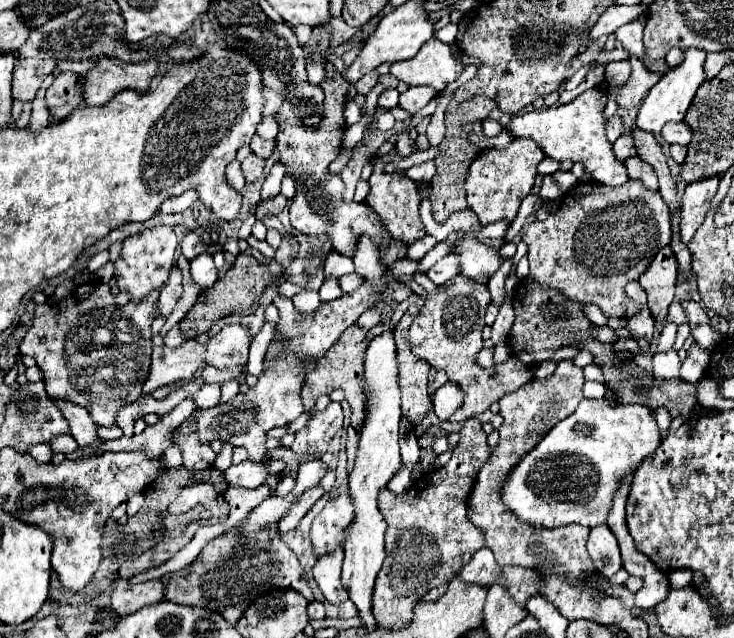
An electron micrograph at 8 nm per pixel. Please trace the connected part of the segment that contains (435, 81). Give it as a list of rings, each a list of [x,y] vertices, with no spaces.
[[[432,37],[412,59],[394,63],[390,73],[408,85],[428,85],[440,93],[464,71],[464,63],[458,61],[450,47]]]

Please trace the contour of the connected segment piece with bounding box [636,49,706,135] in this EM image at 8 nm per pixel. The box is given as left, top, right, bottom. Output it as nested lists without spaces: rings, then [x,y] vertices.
[[[688,49],[686,51],[686,59],[670,69],[648,93],[648,97],[642,101],[640,105],[640,111],[638,111],[638,117],[636,117],[636,125],[642,129],[642,131],[648,131],[652,135],[660,135],[662,127],[668,123],[668,121],[682,121],[694,95],[696,95],[696,89],[704,83],[704,59],[706,59],[706,53],[700,51],[700,49]]]

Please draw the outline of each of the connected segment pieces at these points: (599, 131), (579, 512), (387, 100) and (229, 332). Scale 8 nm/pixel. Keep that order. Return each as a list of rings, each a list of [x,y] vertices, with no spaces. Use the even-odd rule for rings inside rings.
[[[588,89],[582,95],[578,95],[574,101],[558,107],[538,109],[538,111],[526,111],[516,115],[510,125],[506,127],[512,137],[532,137],[540,143],[544,153],[552,159],[564,161],[572,159],[584,165],[586,173],[590,173],[598,183],[602,185],[622,185],[628,181],[624,163],[616,161],[612,153],[612,145],[606,139],[604,133],[604,107],[606,107],[606,93],[602,89]],[[560,137],[566,139],[566,145],[560,145]]]
[[[582,399],[578,409],[562,419],[552,431],[528,453],[522,457],[522,461],[512,469],[508,475],[504,489],[502,489],[502,501],[508,509],[522,521],[534,525],[534,527],[564,527],[568,523],[578,523],[586,527],[598,527],[604,525],[608,519],[608,511],[614,501],[614,493],[620,489],[622,481],[632,475],[640,463],[652,455],[662,437],[654,419],[654,411],[646,405],[620,405],[610,403],[608,399]]]
[[[396,89],[384,91],[384,93],[380,95],[380,99],[378,99],[378,107],[382,107],[382,109],[392,109],[392,107],[396,107],[396,105],[398,105],[398,91],[396,91]]]
[[[226,325],[218,335],[208,339],[204,345],[208,347],[206,349],[208,361],[204,361],[204,363],[212,363],[218,369],[244,367],[246,361],[248,361],[248,347],[250,347],[250,343],[248,343],[248,329],[244,325]]]

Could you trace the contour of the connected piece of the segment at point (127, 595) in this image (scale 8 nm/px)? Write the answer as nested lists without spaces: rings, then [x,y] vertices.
[[[116,579],[112,591],[112,607],[120,617],[136,613],[138,609],[160,603],[164,595],[164,583],[160,579],[148,583],[128,583],[126,579]]]

